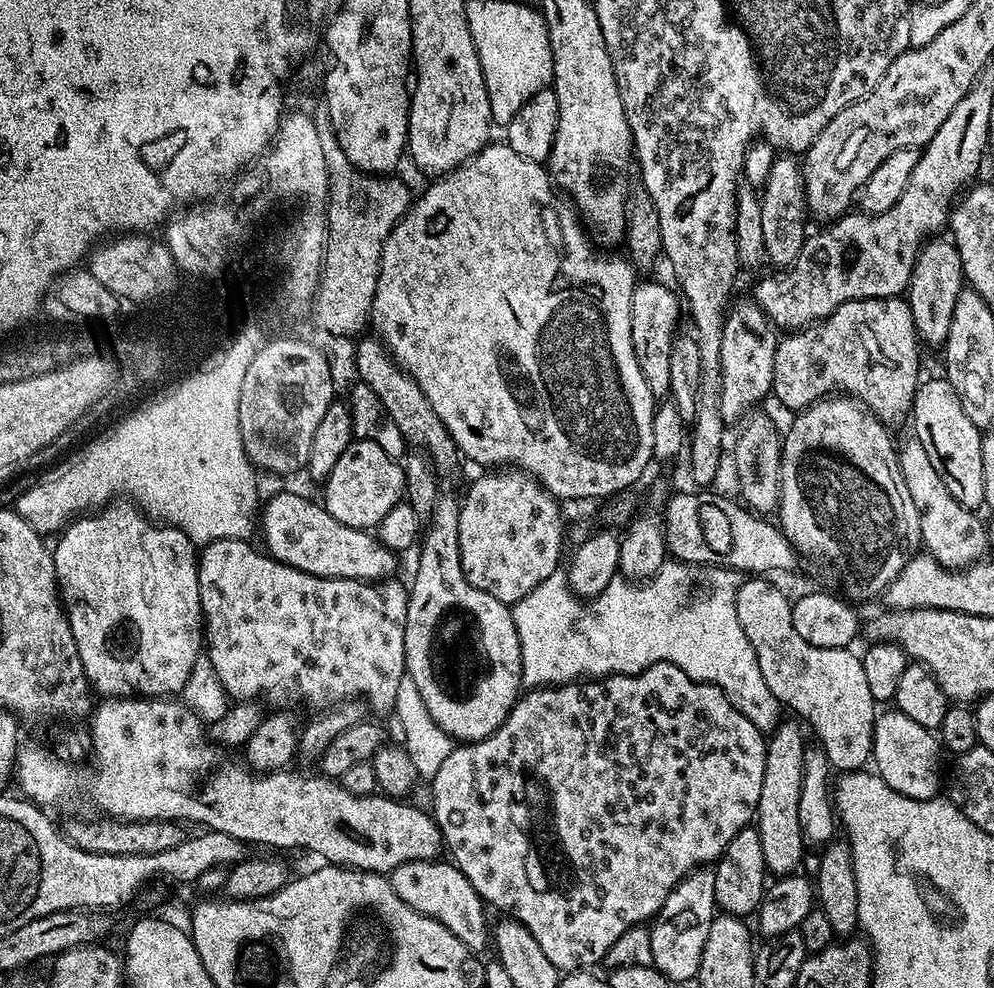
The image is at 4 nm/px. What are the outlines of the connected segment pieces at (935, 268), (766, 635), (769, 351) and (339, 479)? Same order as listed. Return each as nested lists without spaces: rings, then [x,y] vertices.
[[[932,238],[916,255],[916,265],[912,268],[910,282],[906,289],[906,299],[912,311],[912,321],[916,327],[917,337],[925,345],[943,345],[950,334],[950,318],[954,318],[954,302],[966,286],[962,258],[951,239]]]
[[[760,576],[745,579],[736,592],[738,620],[742,624],[743,632],[750,638],[750,644],[754,646],[762,678],[783,707],[789,707],[797,713],[794,714],[799,719],[804,718],[810,724],[835,771],[859,771],[871,759],[874,721],[878,715],[877,709],[874,710],[876,701],[870,693],[870,686],[867,685],[863,659],[858,654],[856,656],[852,652],[853,649],[823,649],[812,646],[799,637],[798,630],[794,628],[791,599],[788,600],[778,587],[766,580],[769,579]]]
[[[747,298],[735,304],[736,301],[727,309],[722,330],[720,413],[728,426],[732,426],[735,420],[743,421],[759,400],[769,399],[774,378],[774,354],[778,343],[777,329],[755,300]]]
[[[353,439],[352,445],[334,462],[334,470],[330,470],[327,480],[323,481],[324,509],[338,522],[346,522],[346,526],[375,529],[377,524],[394,510],[394,506],[405,499],[404,470],[400,460],[390,458],[382,446],[369,440]]]

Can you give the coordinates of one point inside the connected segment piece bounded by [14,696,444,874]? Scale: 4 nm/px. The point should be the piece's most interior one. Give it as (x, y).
(153, 762)

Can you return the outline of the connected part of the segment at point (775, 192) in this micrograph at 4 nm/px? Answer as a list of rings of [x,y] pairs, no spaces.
[[[780,154],[775,157],[767,182],[760,196],[762,208],[764,255],[767,263],[777,264],[784,270],[798,258],[806,239],[804,219],[809,219],[808,204],[804,200],[804,173],[802,164],[795,155]]]

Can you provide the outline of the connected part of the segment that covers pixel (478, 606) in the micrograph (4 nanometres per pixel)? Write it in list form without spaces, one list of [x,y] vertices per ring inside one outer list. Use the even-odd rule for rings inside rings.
[[[445,491],[436,499],[436,509],[426,521],[422,539],[418,544],[420,561],[416,564],[416,577],[408,588],[408,609],[404,627],[404,667],[406,674],[422,694],[422,700],[434,722],[446,730],[456,742],[484,740],[506,722],[522,692],[522,658],[518,630],[509,605],[494,594],[478,590],[462,570],[459,550],[459,516],[462,500],[459,495]]]

